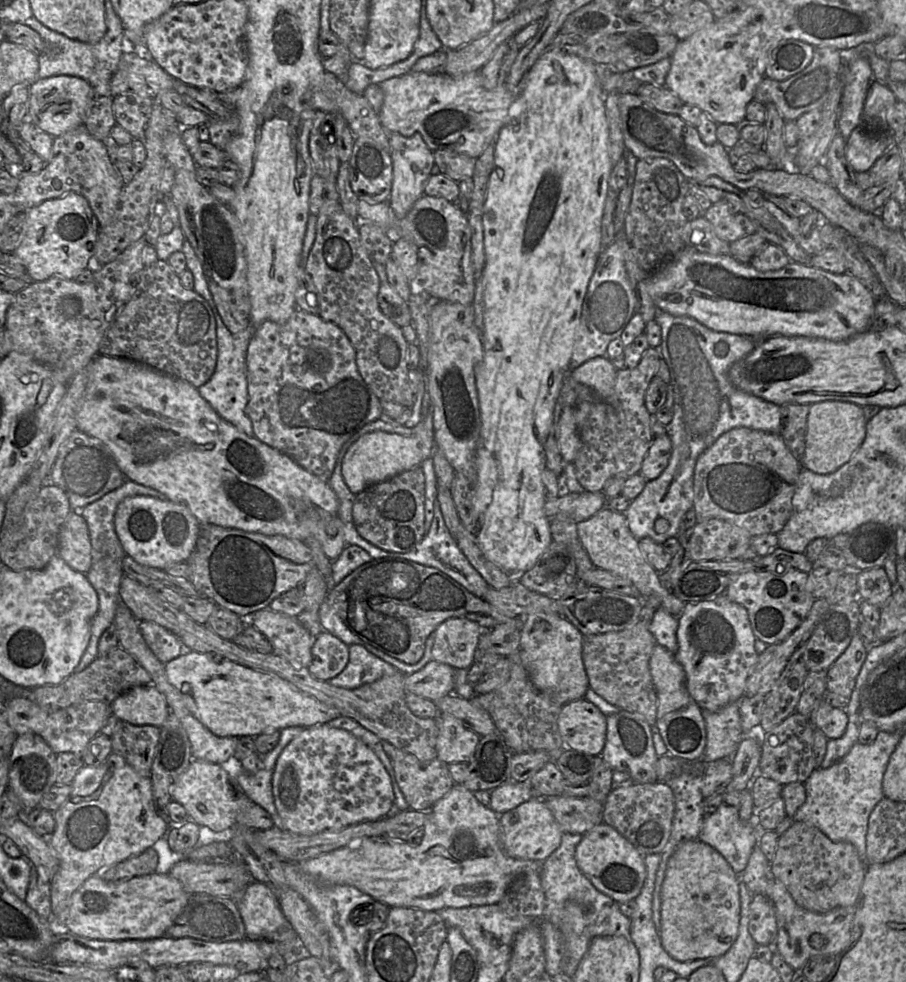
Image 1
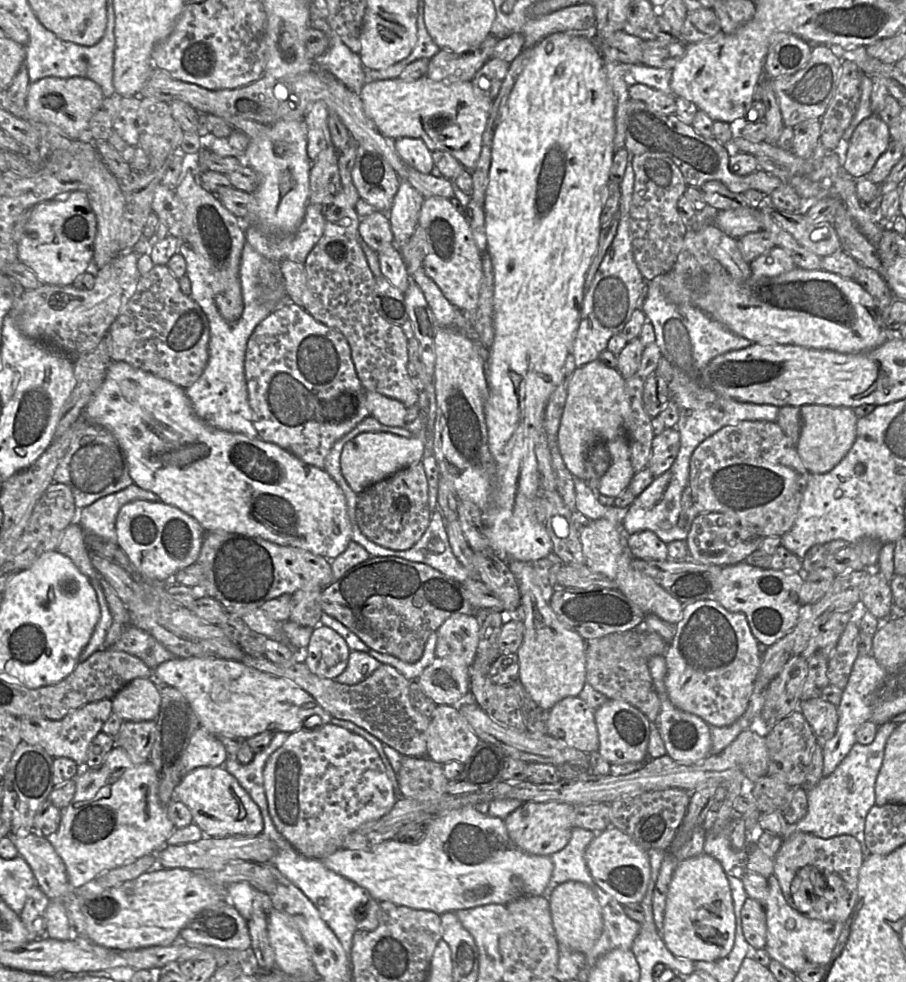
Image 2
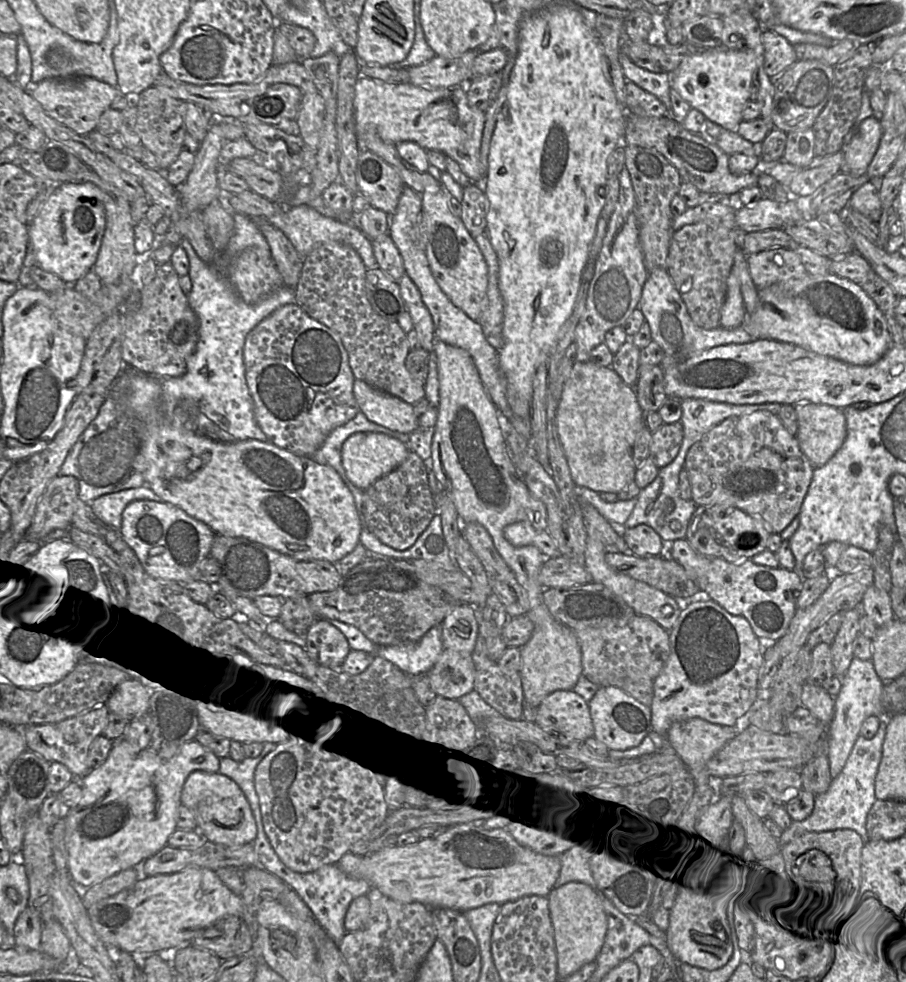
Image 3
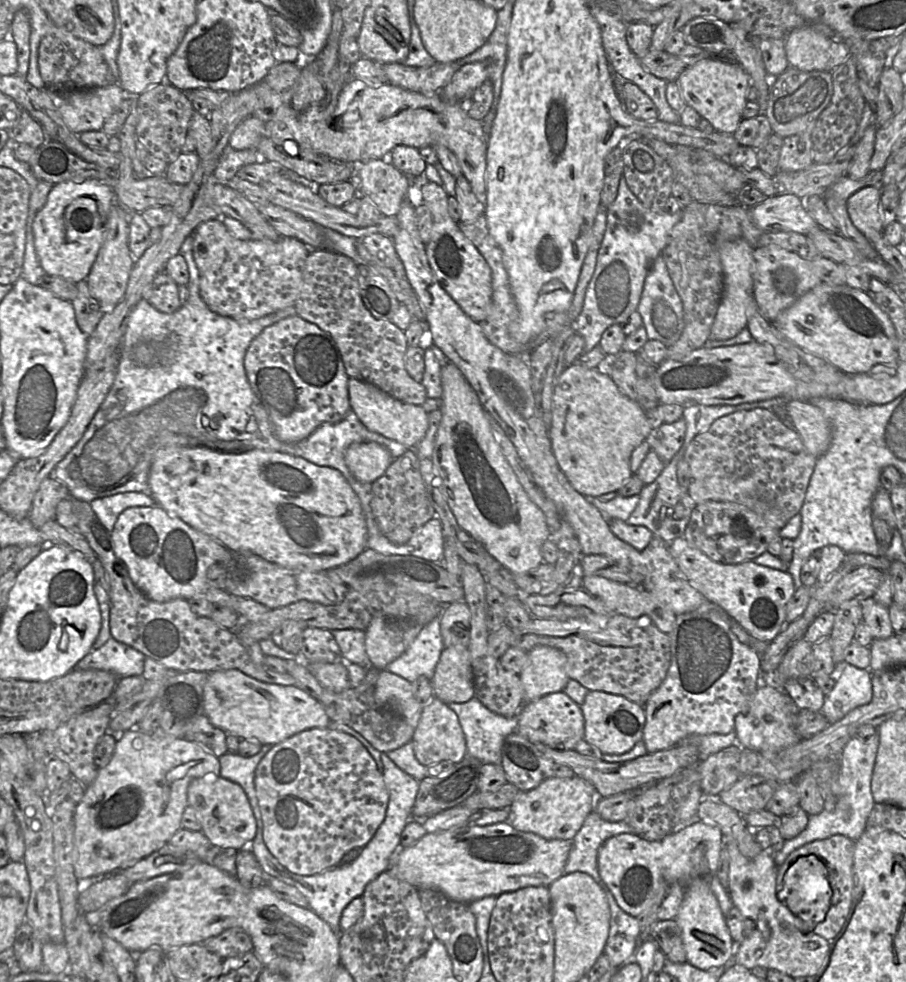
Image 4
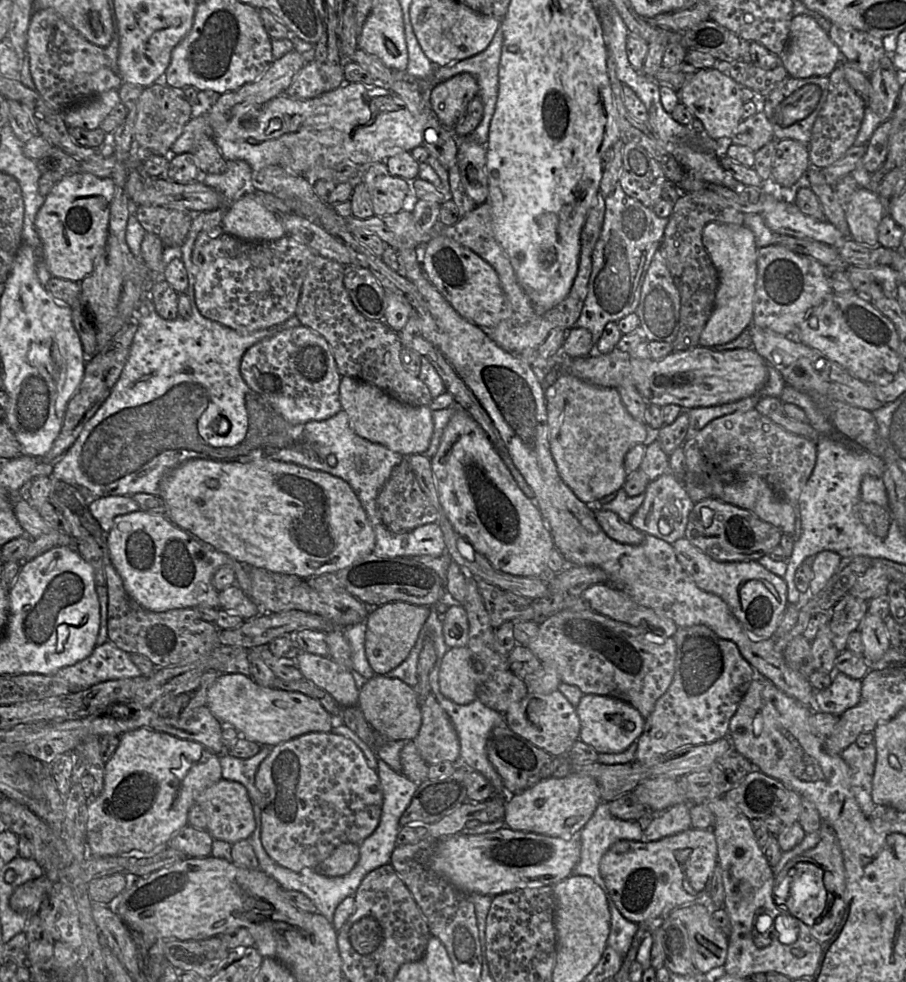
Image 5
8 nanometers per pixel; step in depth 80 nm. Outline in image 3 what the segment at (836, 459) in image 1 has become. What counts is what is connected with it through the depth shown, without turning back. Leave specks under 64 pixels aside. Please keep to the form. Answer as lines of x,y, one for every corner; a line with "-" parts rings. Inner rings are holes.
814,403
794,405
801,457
812,468
826,464
841,448
847,435
840,408

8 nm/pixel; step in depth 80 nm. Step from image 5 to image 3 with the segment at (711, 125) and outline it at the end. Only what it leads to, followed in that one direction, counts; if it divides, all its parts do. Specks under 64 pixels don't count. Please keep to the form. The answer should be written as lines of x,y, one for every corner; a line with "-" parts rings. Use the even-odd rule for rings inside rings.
709,48
687,56
679,63
671,73
671,87
707,120
725,130
735,131
743,120
744,106
750,101
754,70
755,54
751,49

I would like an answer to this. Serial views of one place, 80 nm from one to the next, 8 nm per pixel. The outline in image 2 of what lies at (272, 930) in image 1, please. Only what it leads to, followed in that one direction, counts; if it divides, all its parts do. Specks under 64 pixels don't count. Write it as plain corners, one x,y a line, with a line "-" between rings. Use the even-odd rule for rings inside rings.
246,882
228,885
227,898
246,921
257,909
262,909
267,915
273,908
272,901
266,893
258,891

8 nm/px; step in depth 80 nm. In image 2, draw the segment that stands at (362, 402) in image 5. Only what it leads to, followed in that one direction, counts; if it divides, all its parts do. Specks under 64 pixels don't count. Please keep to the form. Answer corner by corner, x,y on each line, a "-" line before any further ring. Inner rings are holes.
366,391
370,416
386,426
405,427
407,407
400,401
372,391

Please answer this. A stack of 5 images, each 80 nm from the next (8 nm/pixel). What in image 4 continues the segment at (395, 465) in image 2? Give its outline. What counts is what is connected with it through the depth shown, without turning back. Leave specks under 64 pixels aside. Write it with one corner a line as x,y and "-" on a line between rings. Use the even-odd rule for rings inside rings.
375,442
353,443
345,452
348,469
363,483
373,483
380,478
393,460
389,450

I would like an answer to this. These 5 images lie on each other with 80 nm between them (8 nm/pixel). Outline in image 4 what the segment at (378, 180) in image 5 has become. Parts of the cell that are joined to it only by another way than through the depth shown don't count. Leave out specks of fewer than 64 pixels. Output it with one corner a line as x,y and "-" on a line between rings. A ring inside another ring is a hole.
372,159
356,166
358,195
365,196
378,208
383,216
395,216
407,198
411,178
397,170
388,159

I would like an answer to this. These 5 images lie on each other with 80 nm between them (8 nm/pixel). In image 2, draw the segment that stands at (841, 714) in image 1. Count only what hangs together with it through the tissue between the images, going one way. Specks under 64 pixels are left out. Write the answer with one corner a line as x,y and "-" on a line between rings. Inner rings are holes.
817,697
800,700
798,710
802,712
820,742
833,737
838,724
837,706

